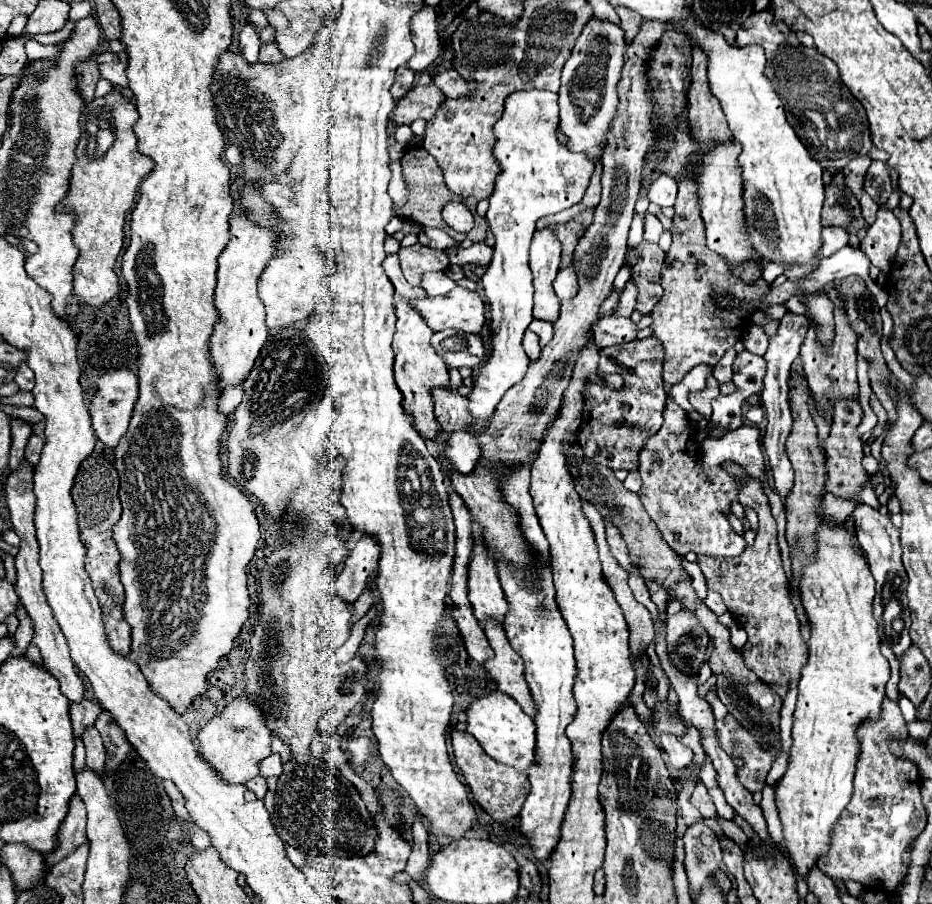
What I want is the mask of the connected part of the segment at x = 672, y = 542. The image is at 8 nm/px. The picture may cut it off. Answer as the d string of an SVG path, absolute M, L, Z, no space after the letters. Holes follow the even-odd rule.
M668 399L664 425L648 439L640 455L638 471L642 475L642 489L638 495L658 531L662 533L662 539L678 555L694 551L718 557L738 557L746 549L746 541L742 535L732 531L728 519L722 513L724 509L730 509L730 503L736 499L738 483L726 475L726 467L722 465L712 467L706 477L698 457L694 455L694 447L694 425L688 419L688 413ZM672 431L678 431L678 435L672 435Z

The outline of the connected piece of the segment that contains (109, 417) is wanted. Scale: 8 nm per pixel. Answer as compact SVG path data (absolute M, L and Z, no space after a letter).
M130 369L108 371L100 377L96 397L90 405L90 415L92 415L92 427L96 431L96 437L106 447L116 447L122 435L128 431L128 423L130 423L136 399L138 399L138 379Z

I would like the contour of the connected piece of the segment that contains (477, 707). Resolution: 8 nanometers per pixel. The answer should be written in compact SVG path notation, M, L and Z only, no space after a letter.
M494 689L486 697L480 697L470 703L466 709L468 721L466 731L476 737L476 741L482 745L482 749L498 763L516 767L518 771L528 771L536 763L534 749L536 749L536 727L532 717L526 717L520 705L506 693Z

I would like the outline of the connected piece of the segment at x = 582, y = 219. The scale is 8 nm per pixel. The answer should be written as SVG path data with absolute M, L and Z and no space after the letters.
M588 207L582 213L578 213L574 219L570 219L568 223L550 223L550 225L546 225L548 229L552 229L556 233L556 237L562 243L562 267L570 265L576 241L580 241L580 237L586 233L586 229L592 221L594 221L594 209Z

